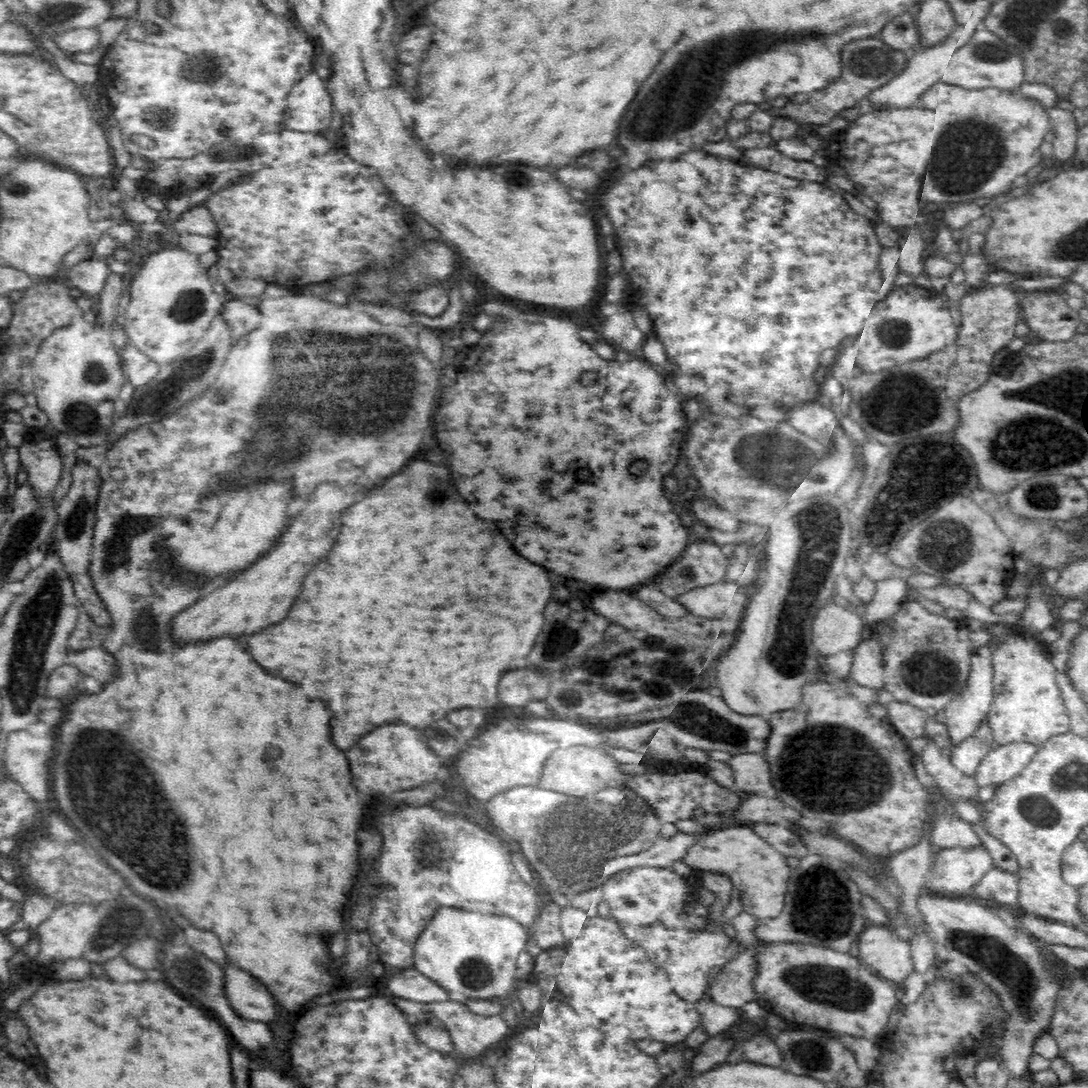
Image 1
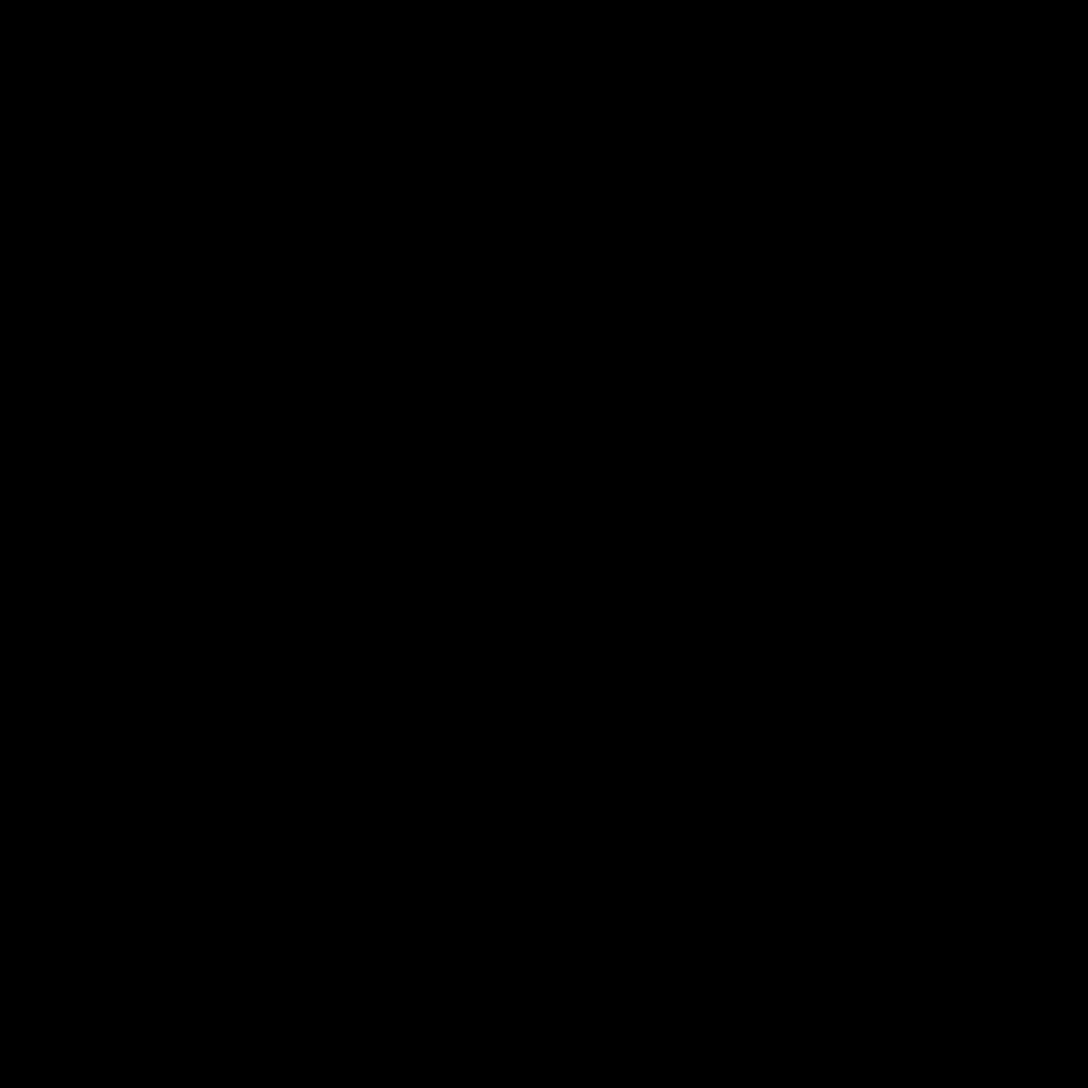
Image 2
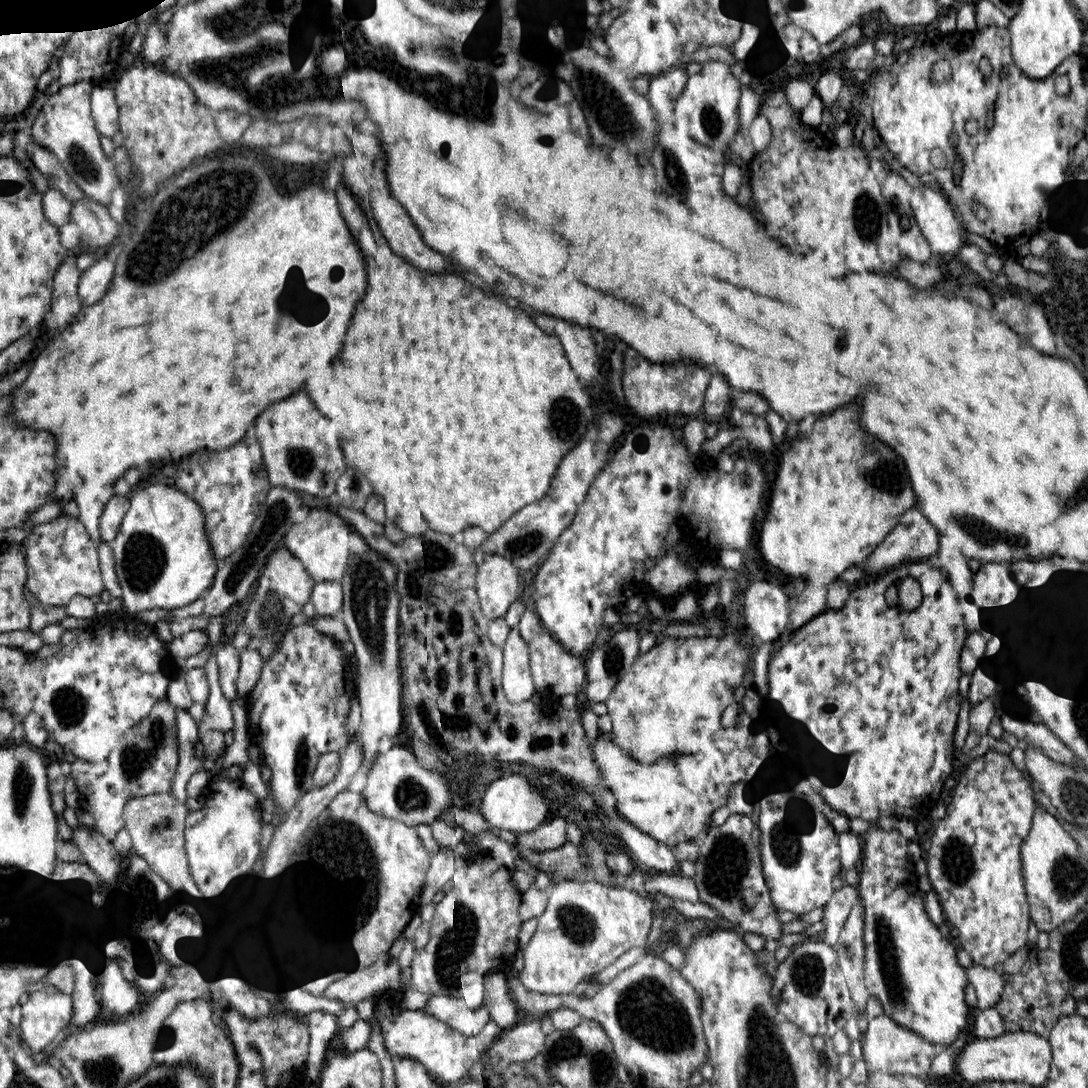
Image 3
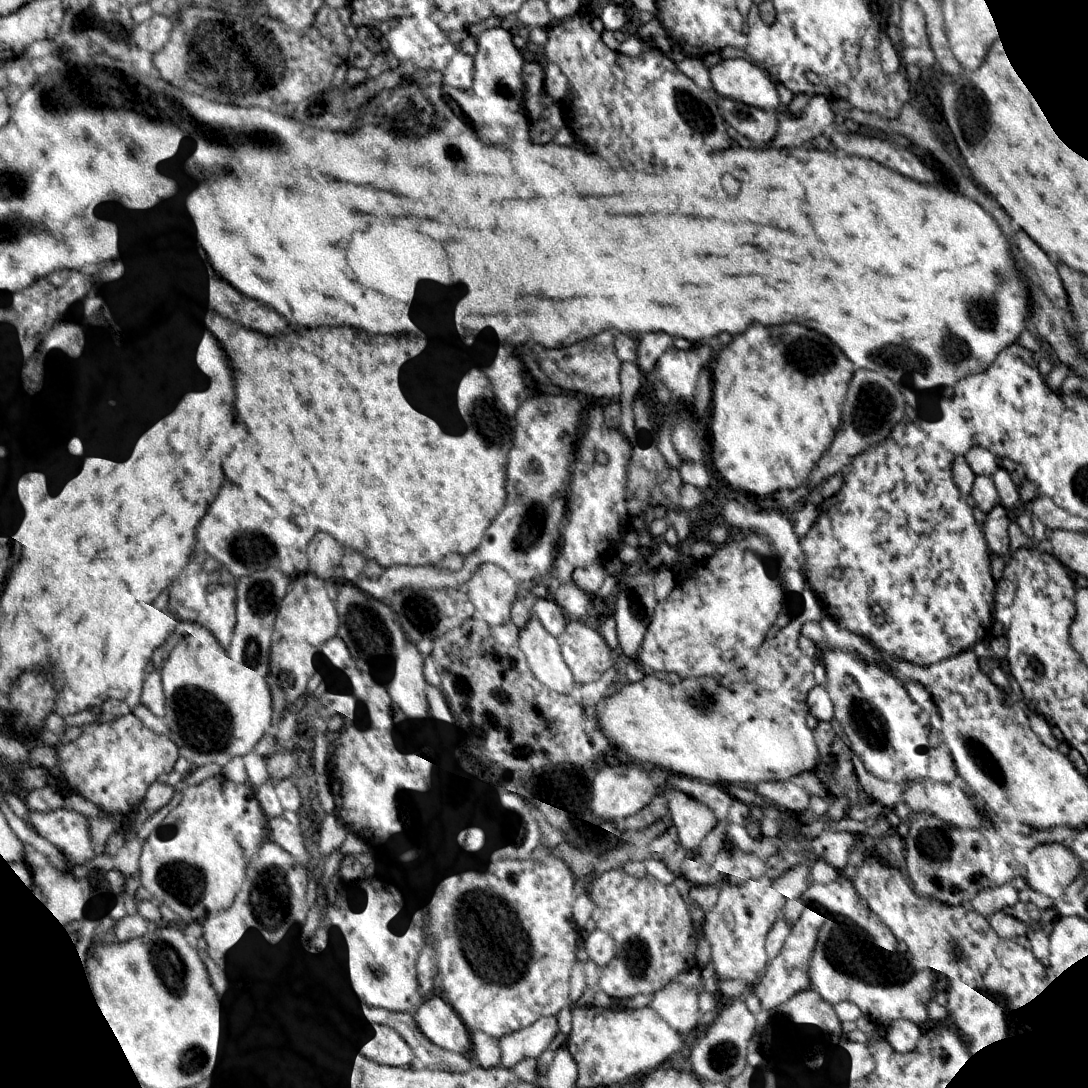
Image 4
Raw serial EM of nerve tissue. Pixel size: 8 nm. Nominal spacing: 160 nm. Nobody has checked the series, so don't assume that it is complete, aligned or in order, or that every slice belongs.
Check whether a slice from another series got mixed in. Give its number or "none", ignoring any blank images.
none

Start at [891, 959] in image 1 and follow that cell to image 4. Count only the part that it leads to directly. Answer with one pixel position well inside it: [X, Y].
[379, 1044]

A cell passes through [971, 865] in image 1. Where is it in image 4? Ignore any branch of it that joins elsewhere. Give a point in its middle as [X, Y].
[439, 1023]

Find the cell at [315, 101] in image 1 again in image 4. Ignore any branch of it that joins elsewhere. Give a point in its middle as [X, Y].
[740, 82]

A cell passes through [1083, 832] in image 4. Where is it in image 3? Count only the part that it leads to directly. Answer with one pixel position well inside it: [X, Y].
[1019, 1057]

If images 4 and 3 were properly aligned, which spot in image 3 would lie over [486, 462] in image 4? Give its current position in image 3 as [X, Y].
[534, 448]

